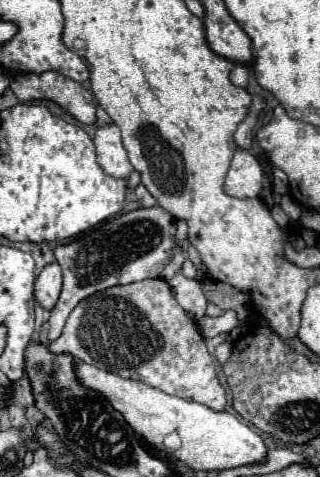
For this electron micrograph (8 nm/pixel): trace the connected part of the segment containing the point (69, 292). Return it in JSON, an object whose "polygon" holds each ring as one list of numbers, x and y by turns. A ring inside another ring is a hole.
{"polygon":[[137,208,133,212,111,218,109,222,91,232,85,232,69,244,59,244,55,248,55,258,63,268,63,290,49,318,49,340,57,340,67,316,83,298,95,292,103,292,111,286,157,278,177,250,175,228,175,218,169,216,169,212,163,208]]}

